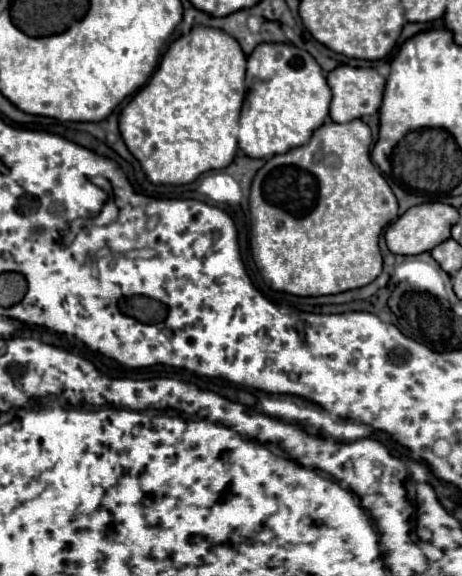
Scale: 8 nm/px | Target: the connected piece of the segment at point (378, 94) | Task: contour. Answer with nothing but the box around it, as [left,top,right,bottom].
[328,66,384,122]

